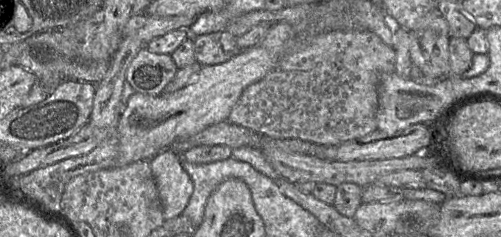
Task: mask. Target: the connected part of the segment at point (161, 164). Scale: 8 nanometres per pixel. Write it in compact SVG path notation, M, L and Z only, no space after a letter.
M166 149L149 162L156 181L164 219L182 215L193 193L193 183L181 166L179 154Z

